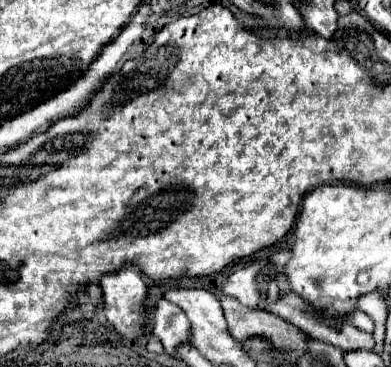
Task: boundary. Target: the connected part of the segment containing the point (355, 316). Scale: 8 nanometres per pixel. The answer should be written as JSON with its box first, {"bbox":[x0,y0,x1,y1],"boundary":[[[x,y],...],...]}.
{"bbox":[350,311,374,333],"boundary":[[[362,311],[352,313],[352,315],[350,315],[350,321],[352,321],[352,323],[354,323],[354,327],[358,327],[360,331],[366,331],[366,333],[372,333],[372,331],[374,331],[372,319],[370,319],[366,313],[362,313]]]}

